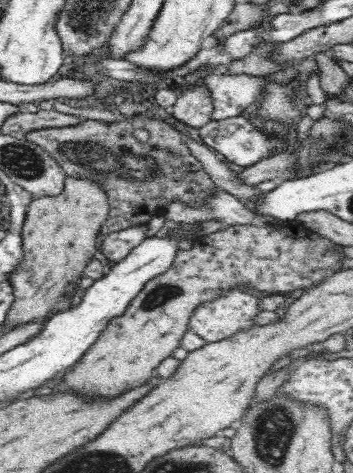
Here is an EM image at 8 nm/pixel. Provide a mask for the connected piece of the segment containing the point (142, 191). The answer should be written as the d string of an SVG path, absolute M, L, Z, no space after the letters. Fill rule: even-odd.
M145 116L120 118L115 123L104 123L92 119L69 127L40 128L27 131L24 138L38 144L49 156L53 157L66 175L79 175L99 179L106 188L107 196L111 198L110 212L101 226L101 237L111 232L148 223L152 217L163 214L166 202L171 199L185 200L193 205L200 205L206 197L206 192L212 189L212 178L204 171L202 164L191 155L189 146L183 142L181 132L165 121L149 119ZM135 130L147 130L149 139L139 142L135 138Z

